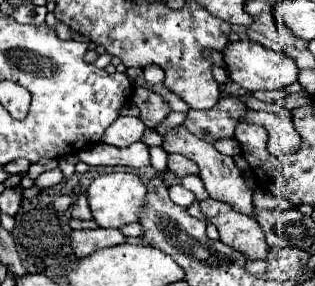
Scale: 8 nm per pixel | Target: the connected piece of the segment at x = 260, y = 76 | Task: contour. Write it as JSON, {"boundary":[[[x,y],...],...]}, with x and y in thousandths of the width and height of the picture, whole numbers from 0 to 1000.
{"boundary":[[[756,143],[756,150],[730,150],[711,178],[711,213],[717,213],[717,241],[730,255],[730,276],[743,290],[756,290],[768,311],[781,318],[819,318],[819,311],[908,311],[914,297],[946,283],[946,234],[933,220],[927,199],[863,178],[857,164],[832,164],[825,150],[806,143]]]}

